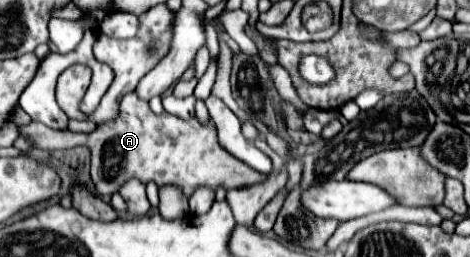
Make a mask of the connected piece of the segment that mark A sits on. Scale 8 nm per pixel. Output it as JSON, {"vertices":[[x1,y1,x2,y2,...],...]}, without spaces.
{"vertices":[[135,92,127,94,121,100,119,116,115,120,97,126,91,134,73,134,61,130,55,132,53,128,47,128,39,122,21,126,19,132,29,136,35,148,45,150,61,150,85,144,91,150,91,178,97,194,101,196,115,194,119,186,133,176,145,184,149,180,153,180,157,186,177,184,187,196,191,196,193,190,201,184,211,186,213,190,217,186,225,186,225,190,231,190,263,180,263,174,257,174,257,170,247,168,241,160,235,160,219,146,213,120,201,124,197,118,181,120,167,112,157,116,151,112,147,102,137,98]]}

